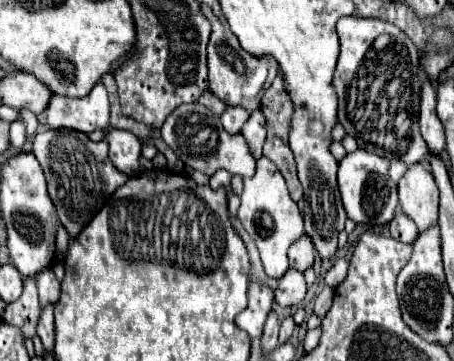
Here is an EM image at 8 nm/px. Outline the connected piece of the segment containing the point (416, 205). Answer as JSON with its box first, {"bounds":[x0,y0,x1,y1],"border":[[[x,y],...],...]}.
{"bounds":[398,163,438,231],"border":[[[414,163],[406,169],[402,179],[398,181],[398,199],[400,199],[402,211],[418,225],[420,231],[428,229],[430,225],[436,223],[436,219],[438,219],[438,189],[436,189],[432,173],[426,169],[424,163]]]}

